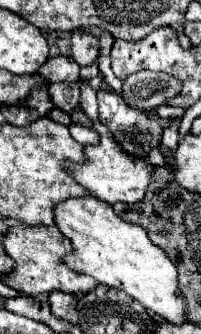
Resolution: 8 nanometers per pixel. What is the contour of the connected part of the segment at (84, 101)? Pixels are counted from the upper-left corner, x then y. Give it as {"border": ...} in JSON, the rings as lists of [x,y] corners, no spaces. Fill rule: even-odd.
{"border":[[[87,79],[78,80],[80,86],[79,104],[84,113],[93,121],[93,127],[100,135],[100,143],[98,145],[86,145],[84,147],[84,163],[64,163],[64,169],[76,179],[76,183],[80,183],[84,189],[88,189],[92,195],[108,201],[110,205],[114,203],[136,203],[144,197],[144,191],[148,187],[148,183],[152,181],[152,171],[154,167],[148,161],[142,159],[132,159],[130,155],[124,155],[124,151],[120,151],[120,145],[112,139],[112,135],[108,135],[108,129],[98,121],[98,102],[96,91],[88,84]]]}

